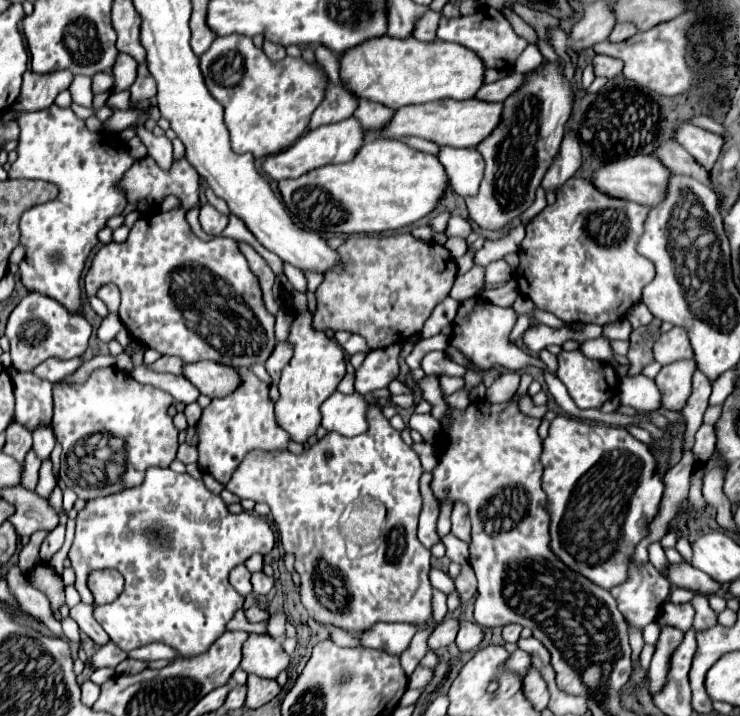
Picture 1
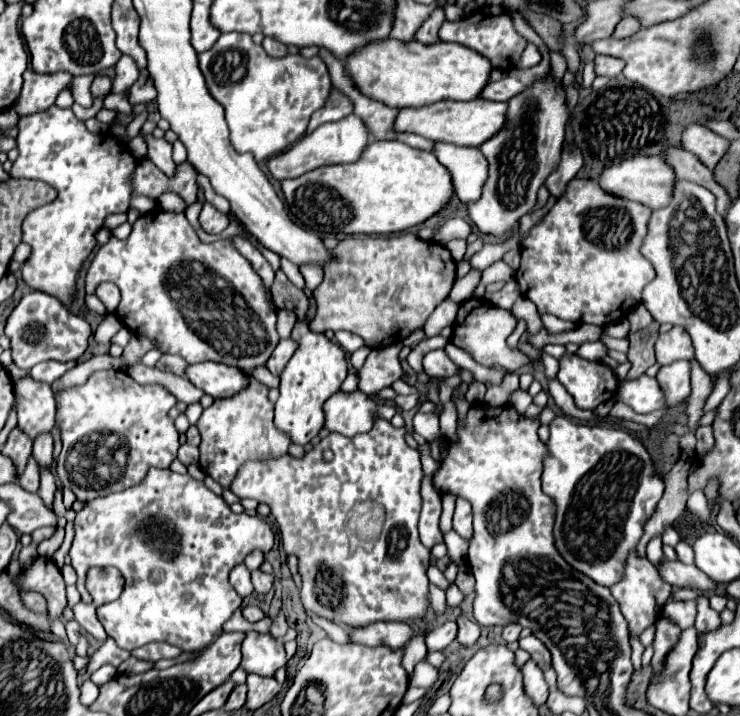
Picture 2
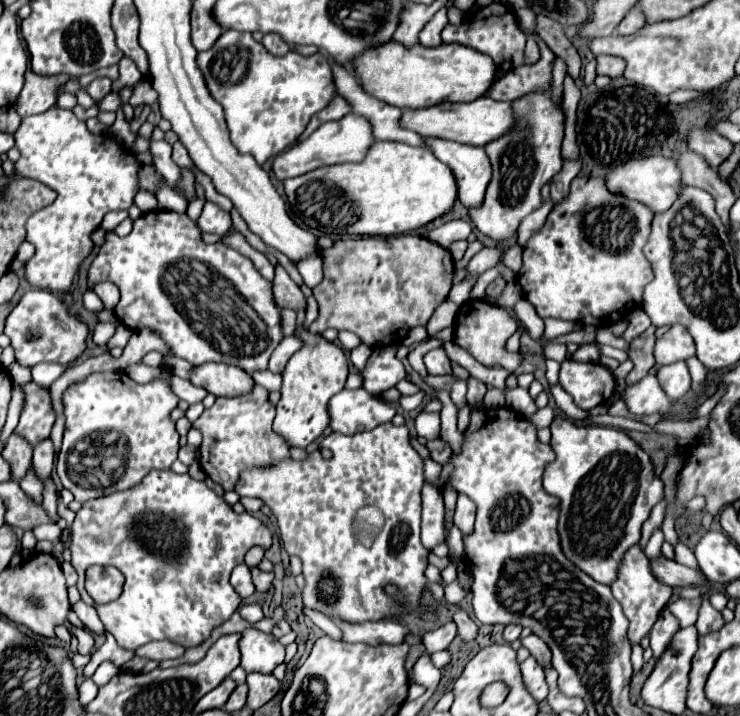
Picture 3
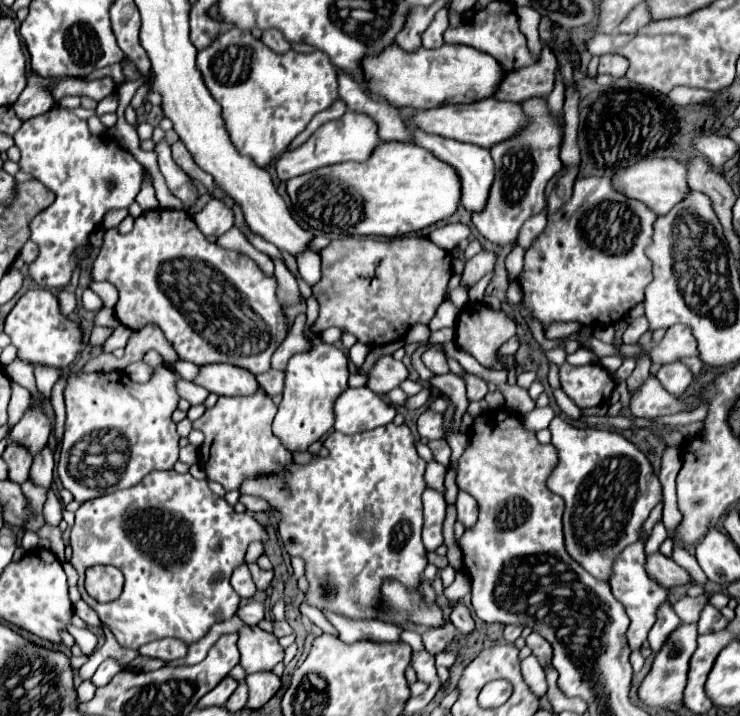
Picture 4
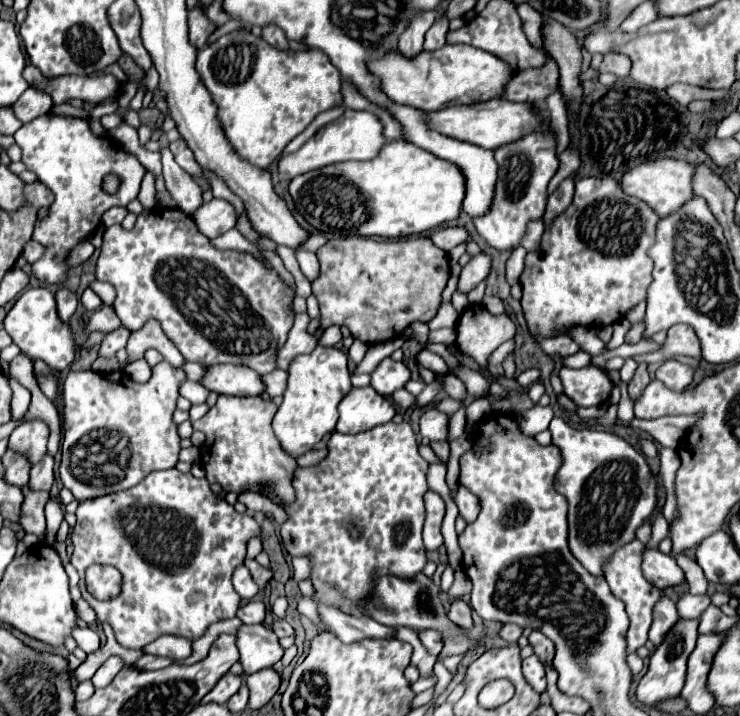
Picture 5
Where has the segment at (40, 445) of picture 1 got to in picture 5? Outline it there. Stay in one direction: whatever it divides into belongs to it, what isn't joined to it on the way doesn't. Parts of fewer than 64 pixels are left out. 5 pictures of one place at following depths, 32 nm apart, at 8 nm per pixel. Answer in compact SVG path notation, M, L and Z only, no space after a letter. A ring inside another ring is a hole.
M50 454L44 456L44 460L40 464L34 464L30 470L30 486L34 490L50 490L52 482L54 482L54 458Z

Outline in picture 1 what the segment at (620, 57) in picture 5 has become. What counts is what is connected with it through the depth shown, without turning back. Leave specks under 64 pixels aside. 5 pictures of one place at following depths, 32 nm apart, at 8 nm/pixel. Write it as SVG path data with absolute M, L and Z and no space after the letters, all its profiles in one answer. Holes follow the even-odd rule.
M596 54L592 64L594 64L594 74L596 76L604 76L608 80L618 76L622 72L622 66L624 66L622 60L612 58L612 56L604 56L604 54Z

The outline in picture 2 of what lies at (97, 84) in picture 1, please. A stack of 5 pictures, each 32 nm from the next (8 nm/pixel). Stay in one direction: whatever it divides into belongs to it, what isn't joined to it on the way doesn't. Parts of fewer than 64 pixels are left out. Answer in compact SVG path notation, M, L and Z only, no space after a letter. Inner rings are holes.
M98 74L96 78L94 78L94 82L92 82L92 96L96 98L96 96L106 96L106 94L110 94L110 88L112 88L112 78L110 76L106 76L106 74Z

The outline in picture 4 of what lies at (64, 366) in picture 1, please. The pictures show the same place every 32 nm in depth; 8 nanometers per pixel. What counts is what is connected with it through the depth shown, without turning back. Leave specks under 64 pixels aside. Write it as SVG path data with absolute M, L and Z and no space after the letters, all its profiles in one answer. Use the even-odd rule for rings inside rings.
M38 364L34 366L34 378L36 378L36 386L44 396L50 396L52 386L56 384L56 380L60 378L62 368L54 368L54 366L46 366L46 364Z

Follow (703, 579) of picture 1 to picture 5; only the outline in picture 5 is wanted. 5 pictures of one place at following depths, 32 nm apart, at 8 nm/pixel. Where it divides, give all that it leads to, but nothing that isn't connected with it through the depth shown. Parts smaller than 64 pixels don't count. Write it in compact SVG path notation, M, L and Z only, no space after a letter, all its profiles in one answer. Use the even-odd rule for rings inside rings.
M646 550L644 562L642 562L644 576L648 582L652 582L658 588L670 588L678 586L686 580L682 568L676 564L676 560L668 554L662 554L660 550Z

